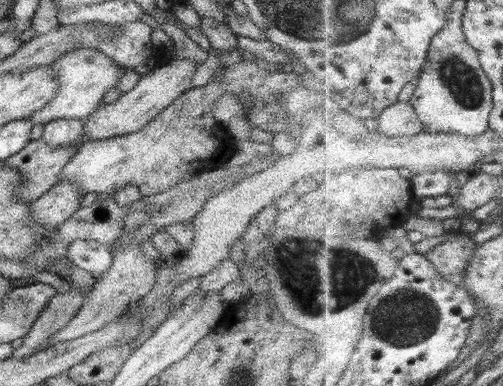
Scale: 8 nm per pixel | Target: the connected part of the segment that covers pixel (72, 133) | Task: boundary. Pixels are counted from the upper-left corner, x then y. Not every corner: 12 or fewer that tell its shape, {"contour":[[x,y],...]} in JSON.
{"contour":[[78,118],[52,120],[41,138],[52,148],[80,146],[85,128]]}

